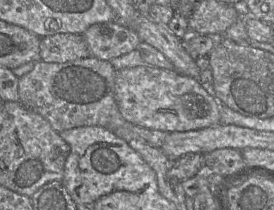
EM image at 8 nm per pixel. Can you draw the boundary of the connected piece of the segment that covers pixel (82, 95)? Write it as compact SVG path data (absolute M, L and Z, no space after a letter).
M93 56L65 63L39 60L29 73L19 77L18 102L45 118L58 133L82 126L128 129L146 143L160 148L168 133L135 125L120 113L115 99L115 75L116 70L109 61Z

